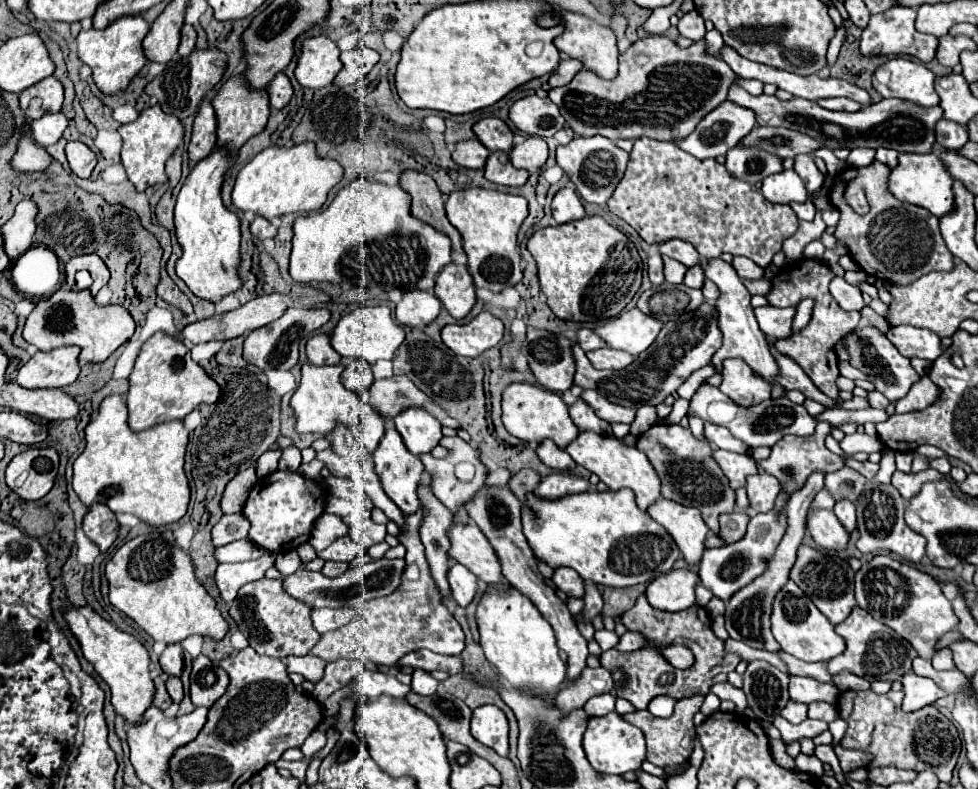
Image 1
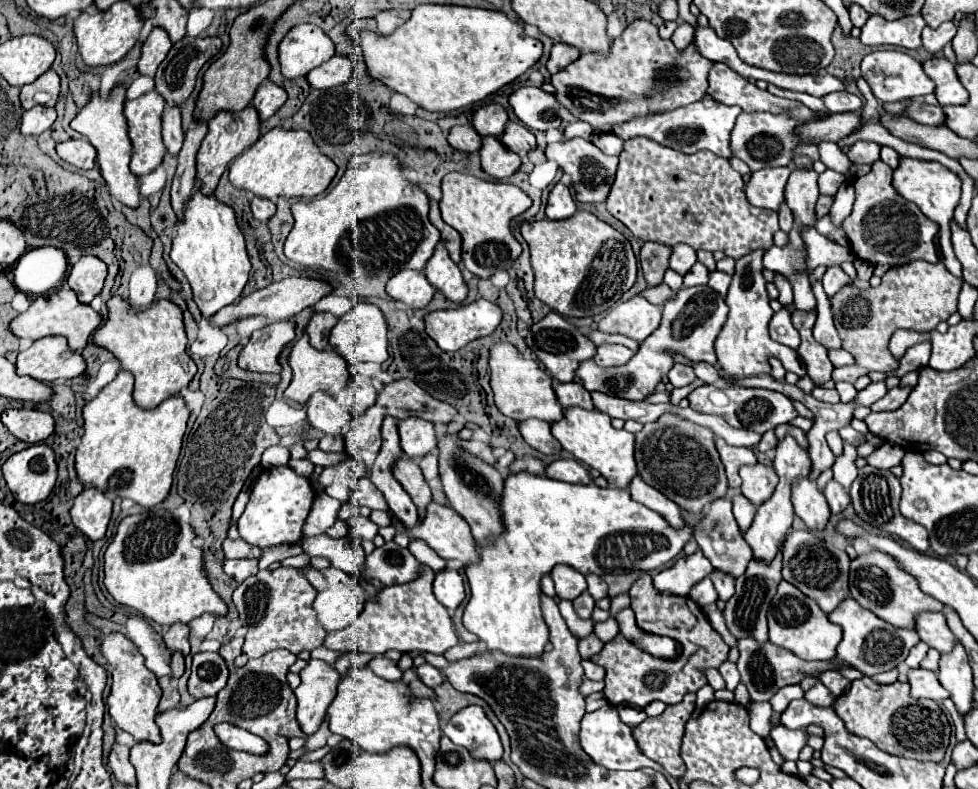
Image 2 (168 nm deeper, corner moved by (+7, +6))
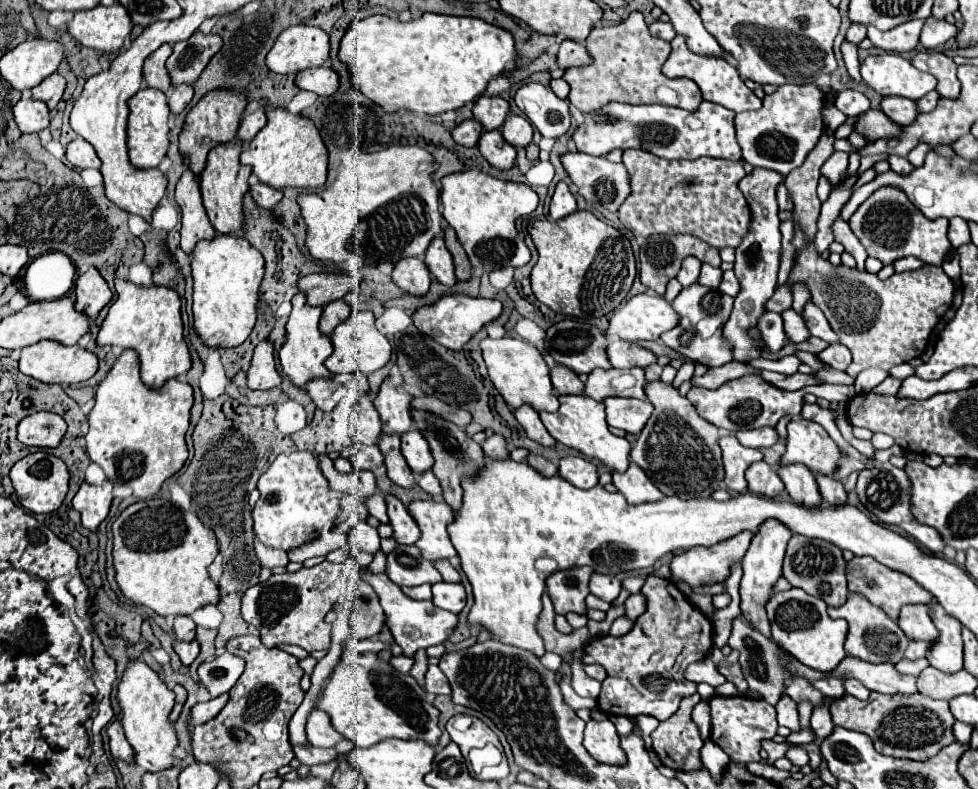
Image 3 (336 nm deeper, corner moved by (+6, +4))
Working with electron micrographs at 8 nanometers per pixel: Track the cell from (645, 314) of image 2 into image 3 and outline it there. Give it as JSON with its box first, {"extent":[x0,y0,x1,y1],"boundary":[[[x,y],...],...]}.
{"extent":[609,295,679,341],"boundary":[[[635,295],[613,313],[609,333],[619,335],[623,341],[655,341],[677,323],[679,313],[665,297]]]}

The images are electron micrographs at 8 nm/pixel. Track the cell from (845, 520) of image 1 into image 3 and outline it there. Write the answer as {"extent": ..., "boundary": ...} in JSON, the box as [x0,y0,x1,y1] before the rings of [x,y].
{"extent":[817,475,847,507],"boundary":[[[817,475],[817,485],[819,485],[819,493],[825,503],[829,503],[833,507],[847,503],[847,491],[839,481],[835,481],[827,475]]]}

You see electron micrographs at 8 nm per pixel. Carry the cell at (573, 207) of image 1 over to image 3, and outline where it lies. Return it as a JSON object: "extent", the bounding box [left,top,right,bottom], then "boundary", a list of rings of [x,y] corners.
{"extent":[549,181,577,219],"boundary":[[[559,181],[557,187],[555,187],[555,193],[553,193],[553,197],[551,197],[551,213],[549,213],[549,215],[551,215],[553,219],[561,219],[561,217],[565,217],[565,215],[569,215],[569,213],[573,213],[573,211],[577,211],[575,197],[573,197],[573,193],[569,191],[567,183],[565,183],[565,181]]]}

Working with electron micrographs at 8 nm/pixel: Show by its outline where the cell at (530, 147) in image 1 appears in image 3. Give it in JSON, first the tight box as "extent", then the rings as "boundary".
{"extent":[501,113,533,149],"boundary":[[[509,113],[501,127],[501,135],[509,145],[515,145],[519,149],[519,147],[527,147],[531,143],[533,129],[525,117]]]}

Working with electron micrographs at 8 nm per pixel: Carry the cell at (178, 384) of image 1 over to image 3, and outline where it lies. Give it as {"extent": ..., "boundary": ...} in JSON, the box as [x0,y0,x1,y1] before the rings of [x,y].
{"extent":[97,279,191,389],"boundary":[[[115,279],[115,289],[117,289],[117,299],[109,307],[97,343],[135,349],[141,359],[141,379],[147,387],[157,389],[167,379],[187,373],[191,367],[191,355],[183,339],[181,299],[177,291],[159,285],[137,287],[125,279]]]}

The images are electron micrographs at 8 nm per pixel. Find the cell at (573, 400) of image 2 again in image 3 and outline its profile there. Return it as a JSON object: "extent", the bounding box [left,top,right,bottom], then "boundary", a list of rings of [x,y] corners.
{"extent":[551,365,583,395],"boundary":[[[555,365],[551,369],[551,381],[553,387],[561,393],[561,395],[579,395],[583,393],[583,383],[579,381],[577,373],[573,373],[569,367],[565,365]]]}

